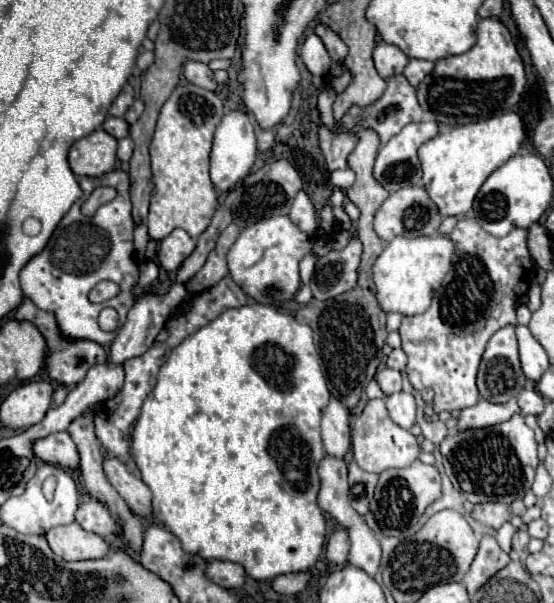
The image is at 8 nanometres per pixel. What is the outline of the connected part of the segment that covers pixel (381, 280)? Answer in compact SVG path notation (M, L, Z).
M447 235L433 237L395 237L387 243L385 251L373 265L373 281L377 287L377 301L381 307L391 313L417 315L425 313L431 305L433 293L439 289L447 269L451 267L451 257L455 255L455 241Z

